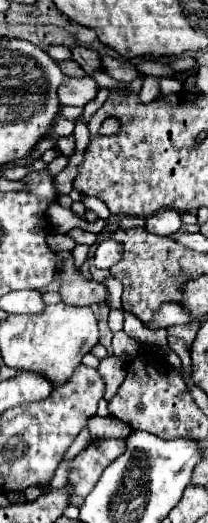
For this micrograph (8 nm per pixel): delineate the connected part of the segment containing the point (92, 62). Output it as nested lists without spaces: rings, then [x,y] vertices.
[[[74,45],[74,47],[70,47],[70,51],[72,51],[72,59],[74,59],[88,75],[92,75],[94,69],[100,69],[100,63],[98,63],[100,55],[98,55],[96,51],[86,49],[86,47],[82,47],[82,45]]]

